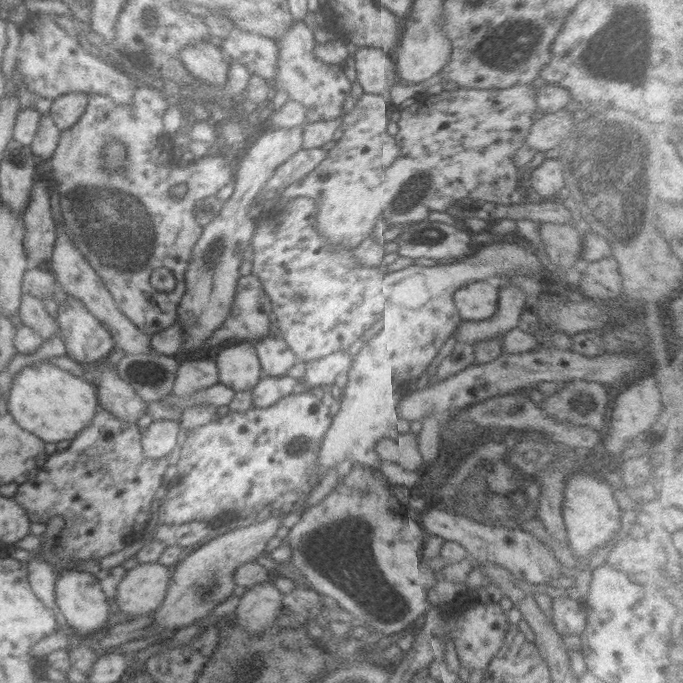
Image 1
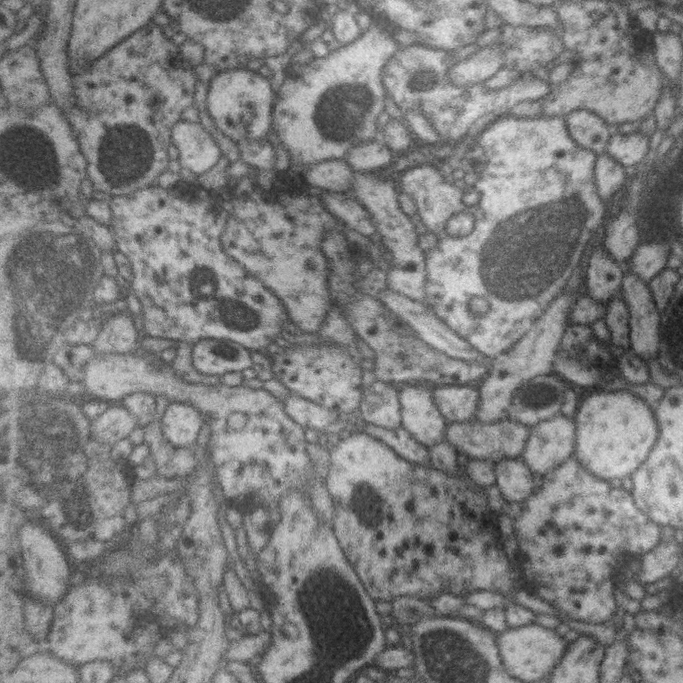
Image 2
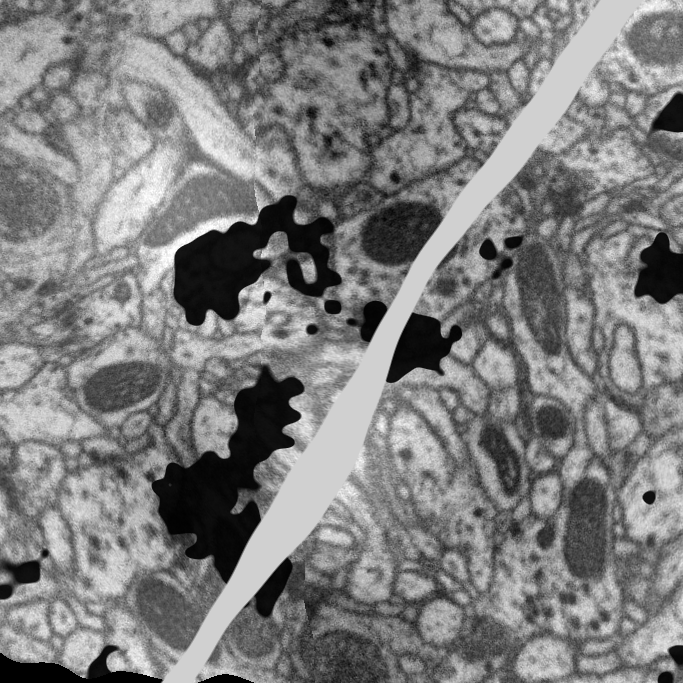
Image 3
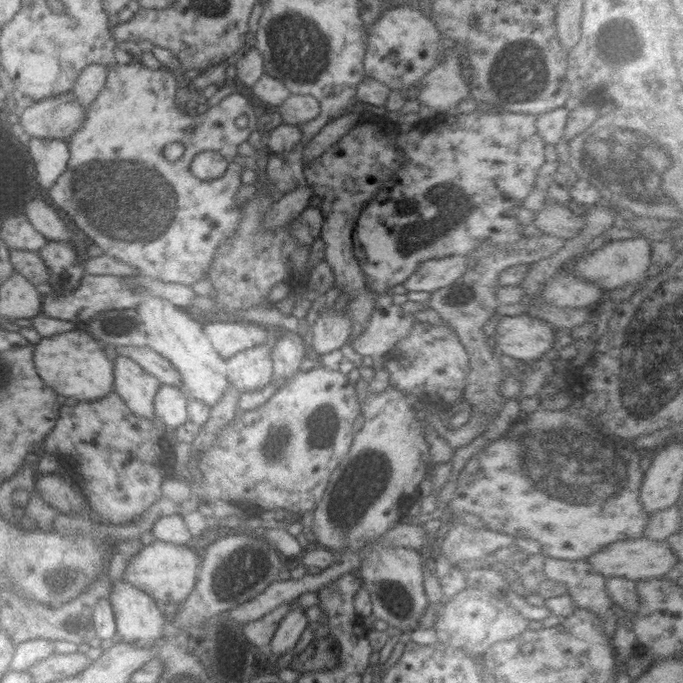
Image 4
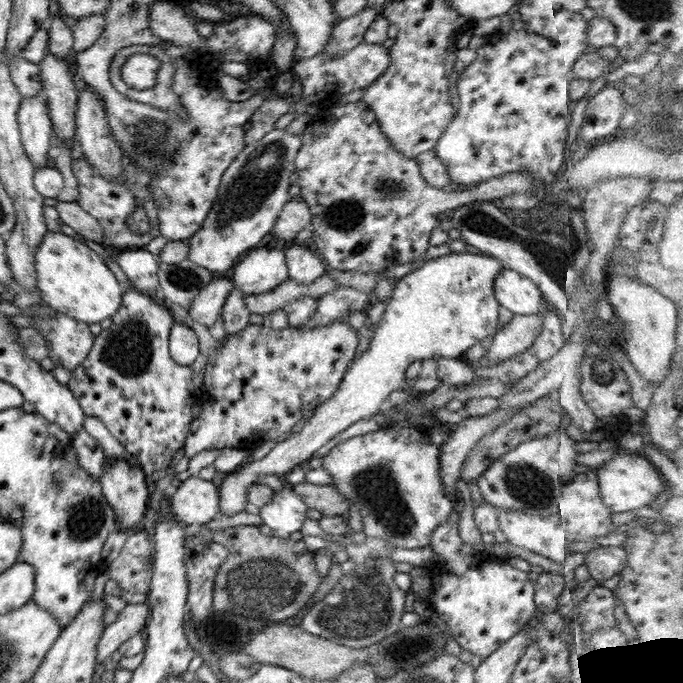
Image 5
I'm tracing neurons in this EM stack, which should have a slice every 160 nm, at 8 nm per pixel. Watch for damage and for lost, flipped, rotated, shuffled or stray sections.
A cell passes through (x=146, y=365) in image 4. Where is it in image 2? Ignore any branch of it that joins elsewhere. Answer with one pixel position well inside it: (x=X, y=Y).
(x=499, y=442)

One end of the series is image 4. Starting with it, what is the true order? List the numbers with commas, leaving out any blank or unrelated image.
4, 2, 1, 5, 3

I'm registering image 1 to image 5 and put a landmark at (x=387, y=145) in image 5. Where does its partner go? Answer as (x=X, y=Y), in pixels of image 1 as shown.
(x=337, y=224)

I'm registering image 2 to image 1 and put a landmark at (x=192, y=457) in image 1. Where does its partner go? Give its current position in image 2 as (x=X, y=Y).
(x=481, y=508)

